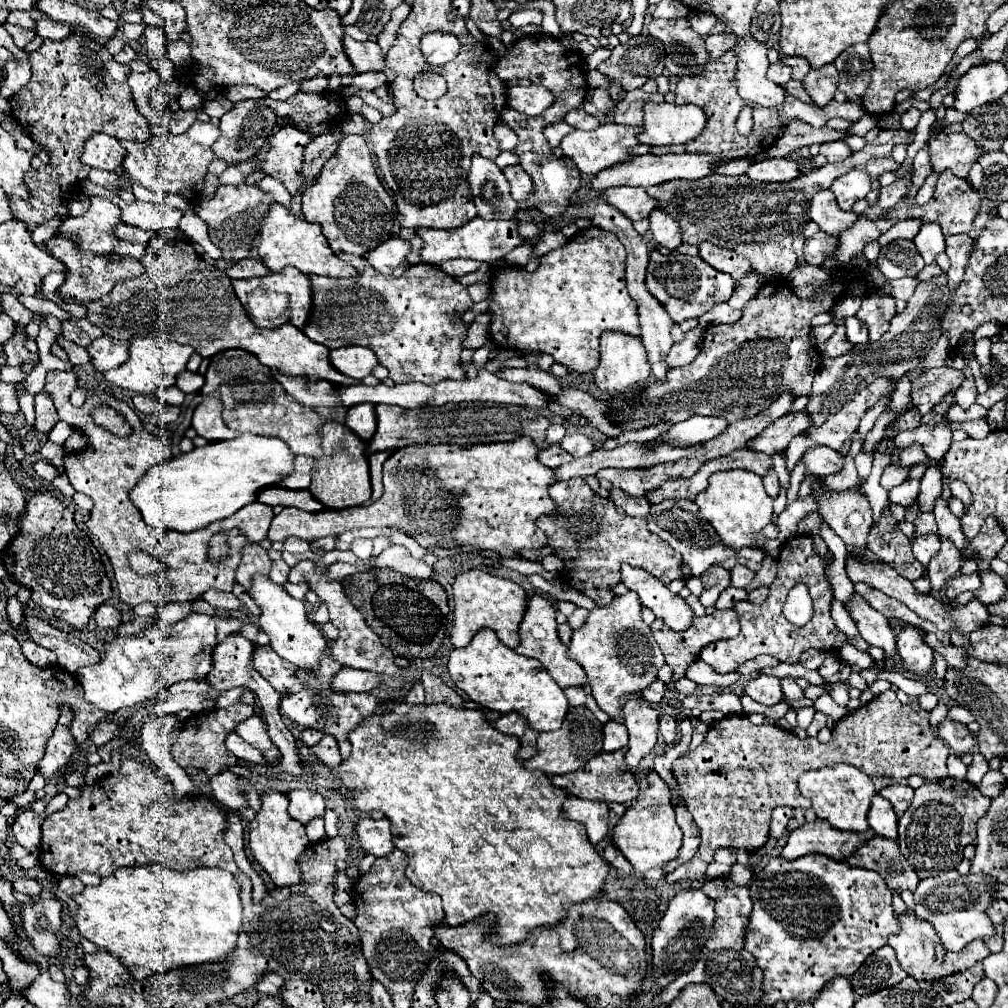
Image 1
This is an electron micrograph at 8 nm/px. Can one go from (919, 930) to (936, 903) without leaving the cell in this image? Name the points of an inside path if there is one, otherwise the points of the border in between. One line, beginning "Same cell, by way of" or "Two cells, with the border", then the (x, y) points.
Two cells, with the border (913, 912), (917, 919), (930, 923), (930, 926), (932, 926), (941, 940), (942, 946), (947, 951), (958, 953), (965, 948), (967, 943), (979, 939)

